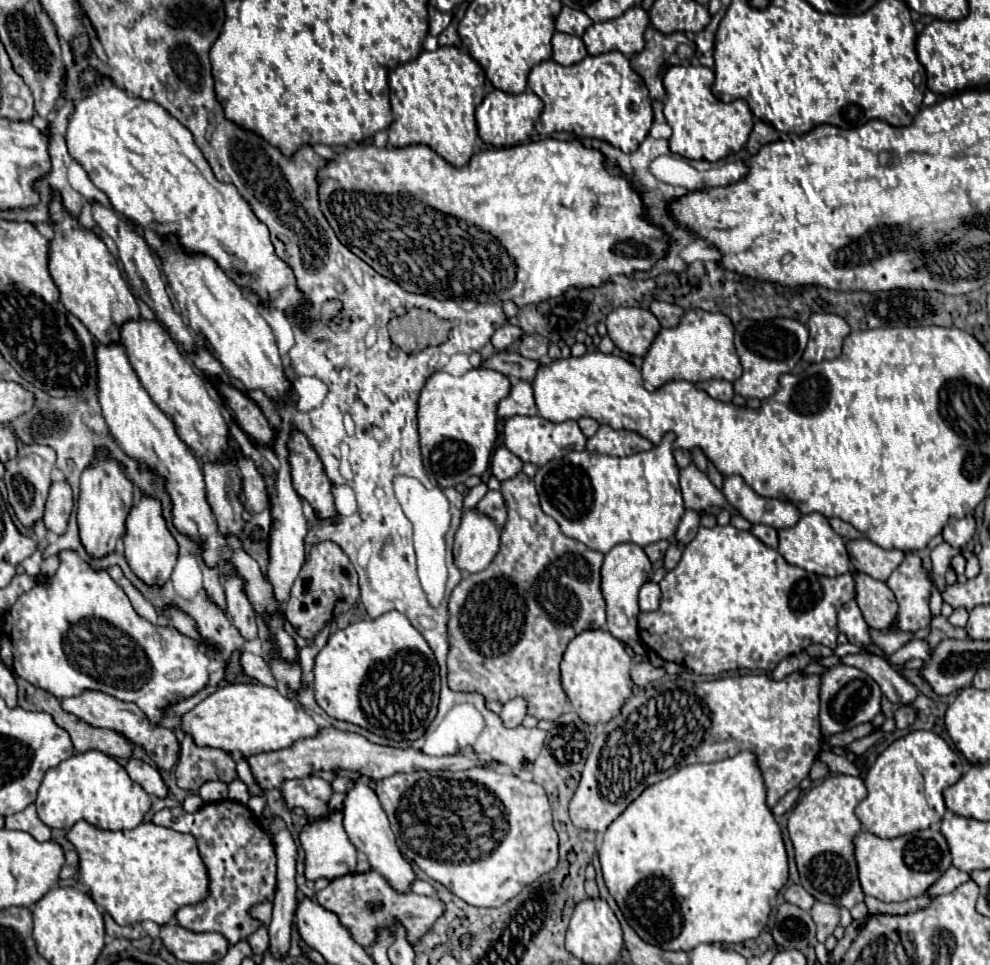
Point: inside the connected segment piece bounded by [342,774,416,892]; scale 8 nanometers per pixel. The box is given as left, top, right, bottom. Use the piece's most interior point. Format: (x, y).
(365, 823)

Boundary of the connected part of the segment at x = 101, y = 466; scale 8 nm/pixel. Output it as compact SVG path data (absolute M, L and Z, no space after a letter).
M98 452L96 462L82 472L80 480L80 500L78 500L78 526L80 542L92 554L92 558L104 558L114 552L118 538L126 532L126 518L132 508L134 488L124 476L124 470L118 462L106 460L106 452Z

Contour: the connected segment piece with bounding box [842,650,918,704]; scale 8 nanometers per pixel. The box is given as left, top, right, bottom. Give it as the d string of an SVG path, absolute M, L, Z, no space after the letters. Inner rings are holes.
M864 650L860 654L844 656L842 662L848 664L848 666L856 666L856 668L864 670L868 676L872 676L878 682L878 686L882 688L882 694L894 704L910 704L918 696L918 690L910 682L906 682L890 666L890 662L880 654Z

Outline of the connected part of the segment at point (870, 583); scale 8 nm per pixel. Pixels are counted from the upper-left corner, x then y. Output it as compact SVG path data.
M856 574L856 602L862 610L866 624L874 630L886 630L892 626L898 602L886 582L874 580L868 574Z

